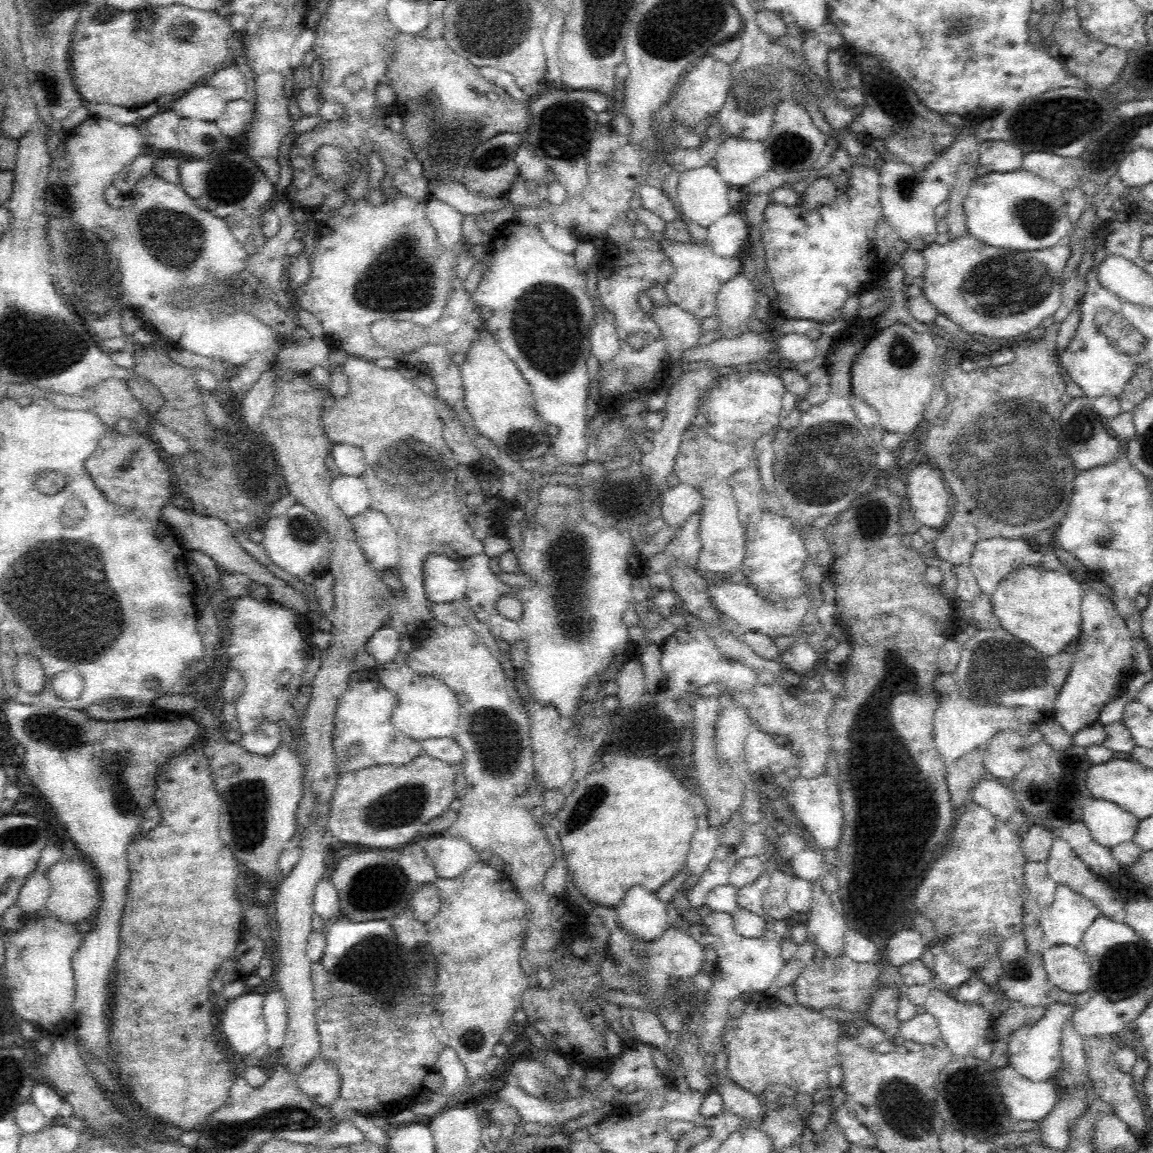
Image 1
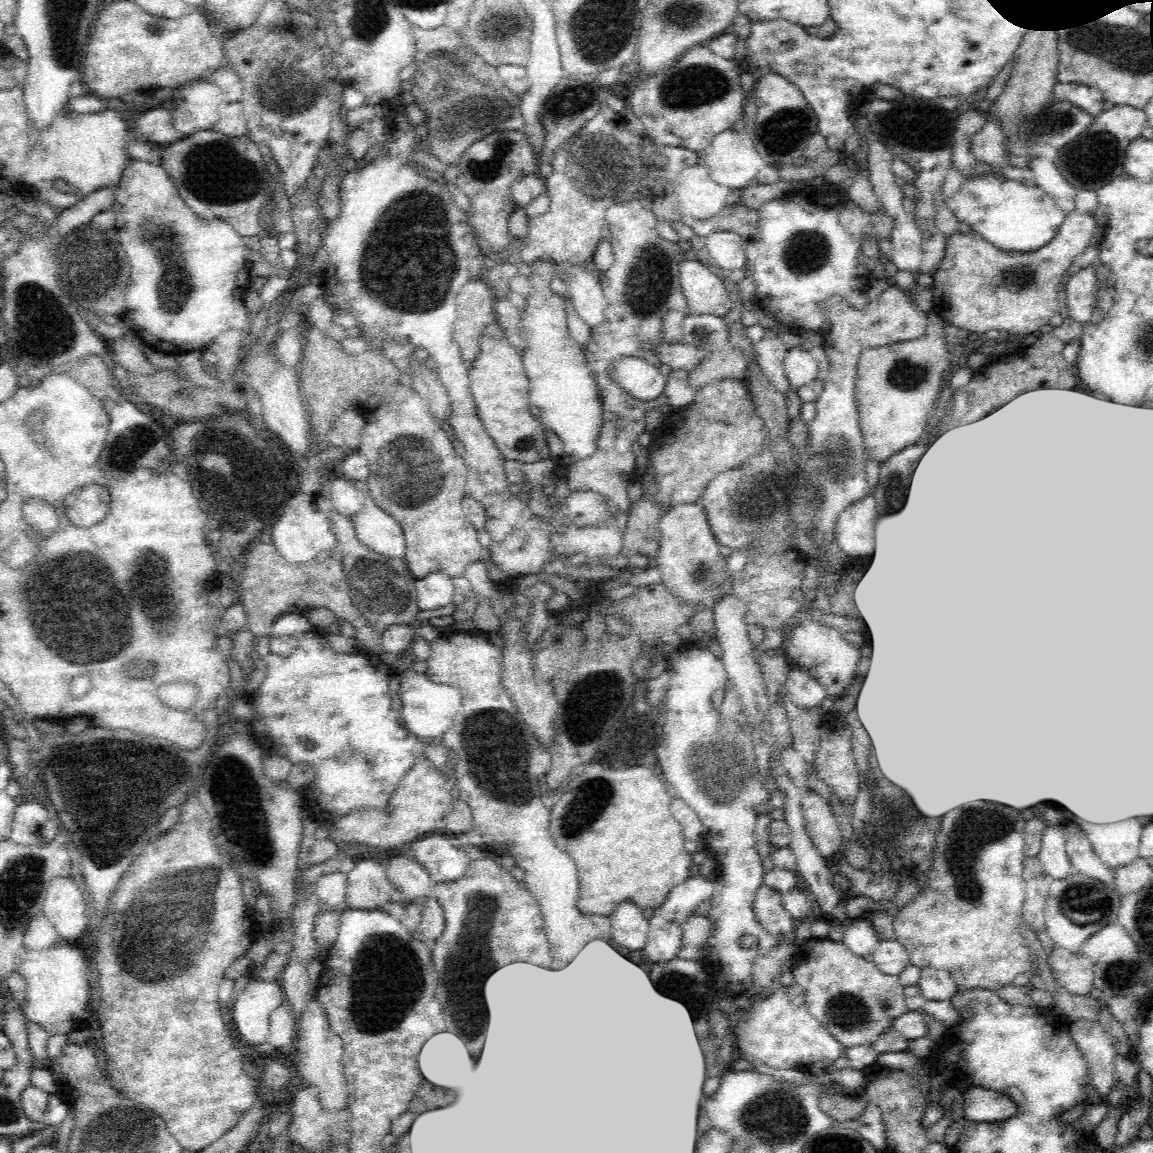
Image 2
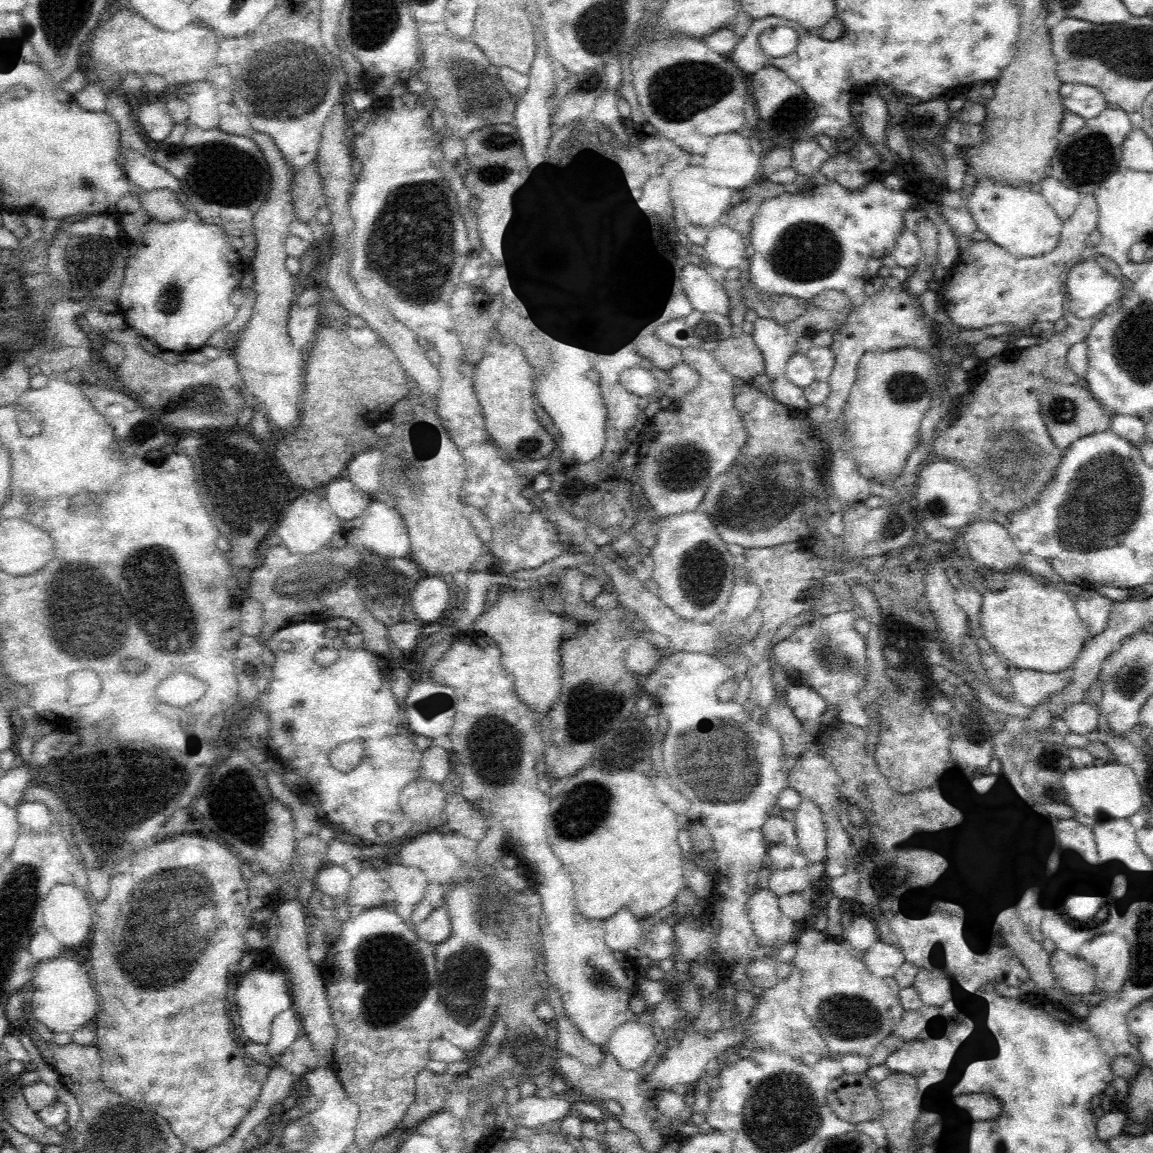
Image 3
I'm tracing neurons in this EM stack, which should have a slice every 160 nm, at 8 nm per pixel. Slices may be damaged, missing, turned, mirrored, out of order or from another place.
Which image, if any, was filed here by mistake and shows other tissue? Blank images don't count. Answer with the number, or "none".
none

